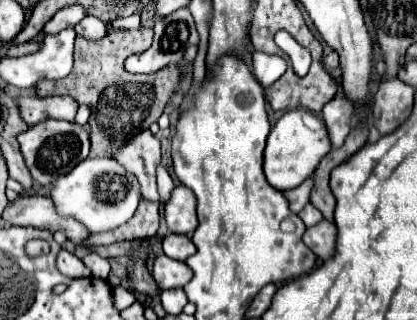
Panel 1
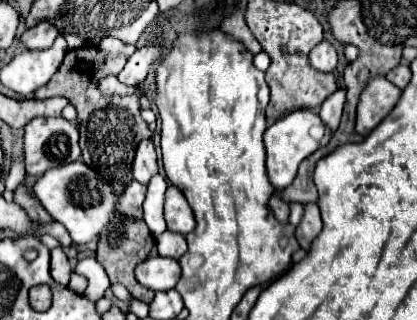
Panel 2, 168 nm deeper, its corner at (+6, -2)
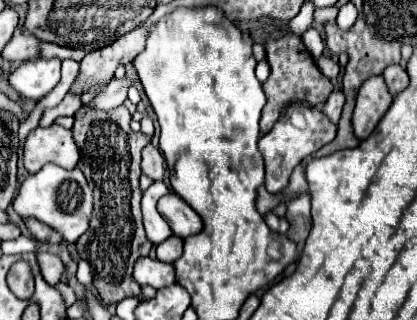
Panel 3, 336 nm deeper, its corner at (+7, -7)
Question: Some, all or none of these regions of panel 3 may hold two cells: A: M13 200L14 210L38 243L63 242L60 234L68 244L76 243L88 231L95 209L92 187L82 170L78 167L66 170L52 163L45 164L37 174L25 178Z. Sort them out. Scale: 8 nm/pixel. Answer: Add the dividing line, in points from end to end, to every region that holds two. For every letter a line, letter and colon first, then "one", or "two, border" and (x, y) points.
A: two, border (23, 219), (26, 216), (36, 217), (59, 234)

